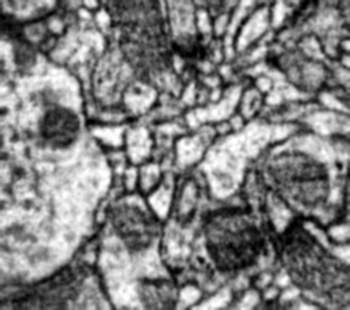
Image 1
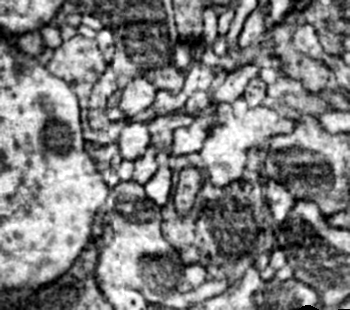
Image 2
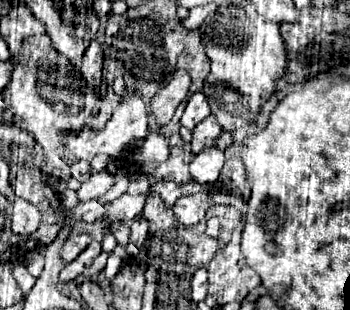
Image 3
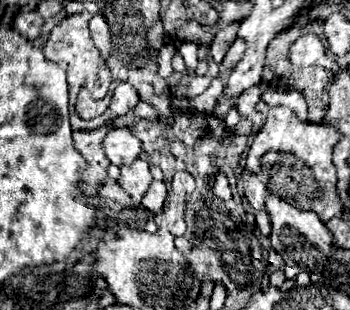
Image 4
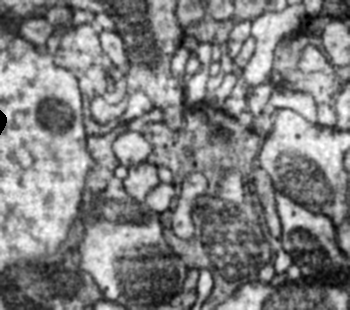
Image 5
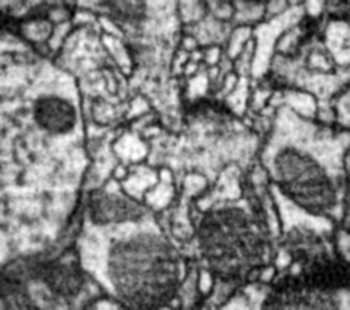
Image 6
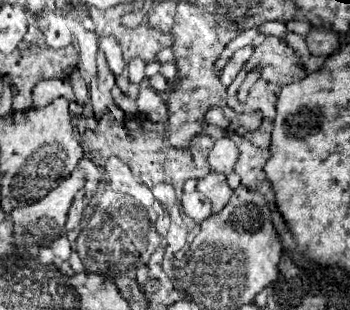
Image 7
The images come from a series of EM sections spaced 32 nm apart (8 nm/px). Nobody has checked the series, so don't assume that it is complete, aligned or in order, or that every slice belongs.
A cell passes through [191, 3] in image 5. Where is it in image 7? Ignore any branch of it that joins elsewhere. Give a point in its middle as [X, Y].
[161, 19]

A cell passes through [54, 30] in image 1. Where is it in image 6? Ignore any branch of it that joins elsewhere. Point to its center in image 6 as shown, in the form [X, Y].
[58, 15]

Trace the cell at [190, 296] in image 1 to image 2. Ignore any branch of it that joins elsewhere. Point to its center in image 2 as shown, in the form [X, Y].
[196, 275]

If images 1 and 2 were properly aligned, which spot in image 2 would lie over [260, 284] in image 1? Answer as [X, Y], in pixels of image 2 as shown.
[258, 266]

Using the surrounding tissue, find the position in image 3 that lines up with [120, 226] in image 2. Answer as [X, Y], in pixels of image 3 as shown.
[248, 80]

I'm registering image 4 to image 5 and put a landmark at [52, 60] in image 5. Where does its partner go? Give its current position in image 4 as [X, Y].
[44, 55]

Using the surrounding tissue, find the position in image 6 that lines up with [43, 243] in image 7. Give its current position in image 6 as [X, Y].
[301, 252]

